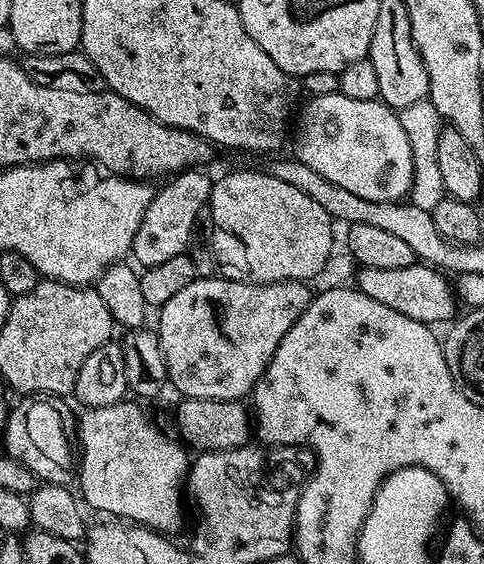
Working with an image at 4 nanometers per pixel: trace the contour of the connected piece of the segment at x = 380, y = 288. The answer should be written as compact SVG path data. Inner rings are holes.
M415 261L411 267L404 269L372 269L358 267L356 271L356 286L372 301L380 301L380 305L388 305L388 309L396 309L396 313L404 313L404 317L412 317L412 321L420 321L427 325L453 320L456 291L446 284L447 276L441 270Z

